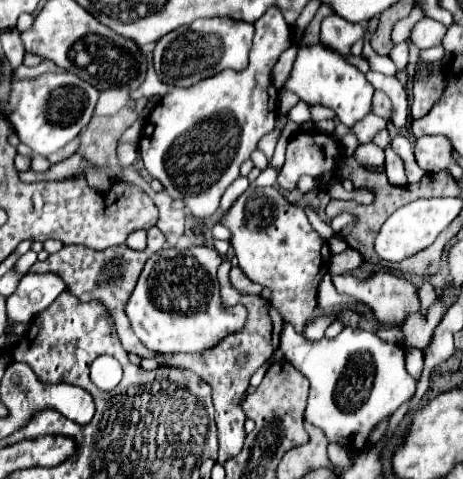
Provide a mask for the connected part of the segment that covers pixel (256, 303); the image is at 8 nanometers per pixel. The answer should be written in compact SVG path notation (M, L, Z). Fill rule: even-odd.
M227 259L219 265L221 299L223 299L223 305L241 303L243 307L247 307L249 315L247 315L245 327L239 333L233 333L233 335L227 335L227 339L221 339L221 343L217 343L217 347L209 347L201 353L177 353L177 367L197 373L199 379L205 381L213 391L215 421L217 421L217 431L219 431L219 459L217 459L217 463L225 463L229 457L235 457L243 449L243 441L245 441L245 429L243 429L245 413L241 409L243 393L247 391L249 379L255 373L255 369L259 365L263 365L265 361L269 361L273 357L273 353L277 351L279 337L281 337L281 331L283 331L283 325L285 325L279 311L267 299L255 297L255 295L241 295L239 291L235 291L231 287L229 267L231 265L229 265ZM239 355L247 355L245 367L237 365Z

